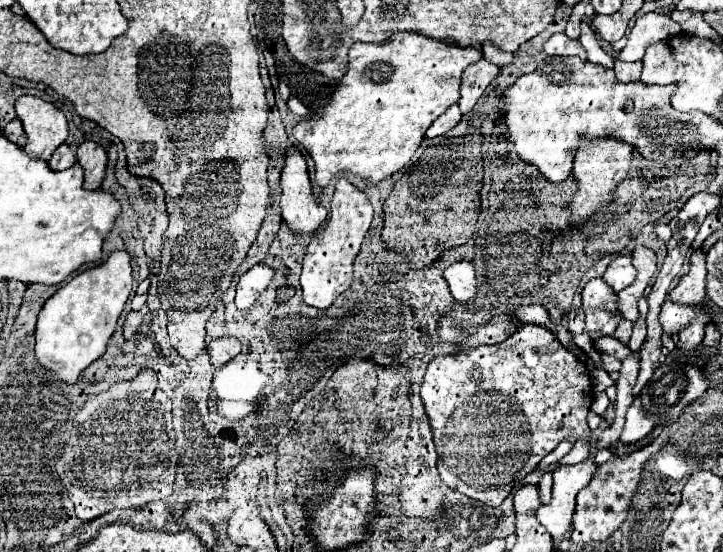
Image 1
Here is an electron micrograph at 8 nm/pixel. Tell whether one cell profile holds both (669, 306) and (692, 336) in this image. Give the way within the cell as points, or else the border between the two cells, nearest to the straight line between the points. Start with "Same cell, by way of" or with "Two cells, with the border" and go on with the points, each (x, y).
Two cells, with the border (677, 334), (693, 323), (700, 312), (710, 314)

